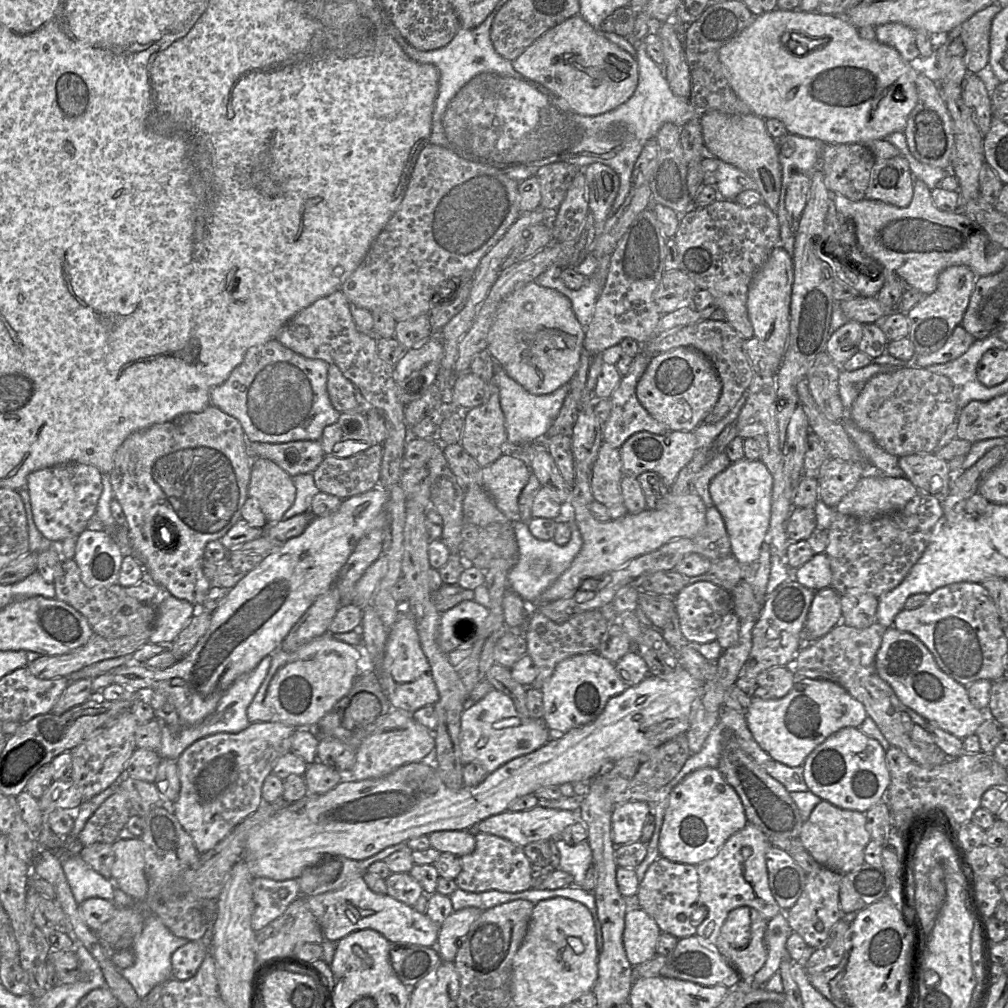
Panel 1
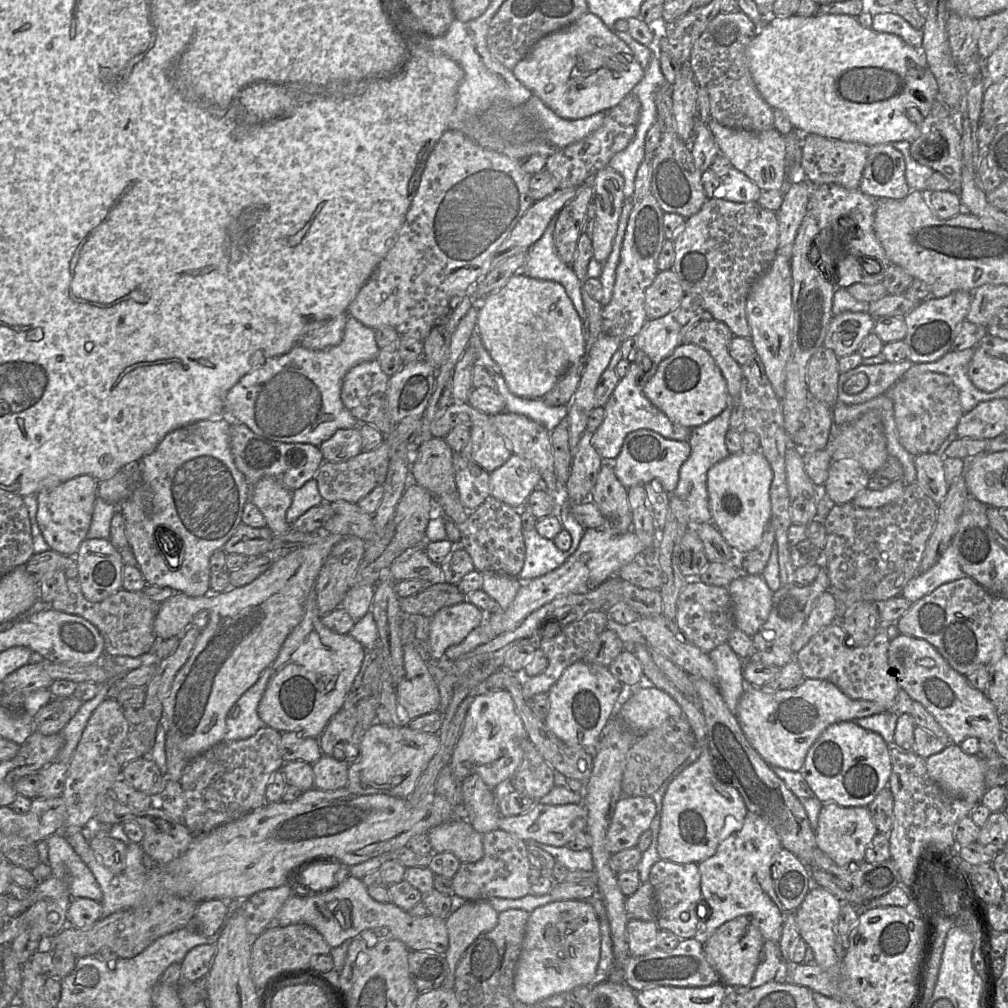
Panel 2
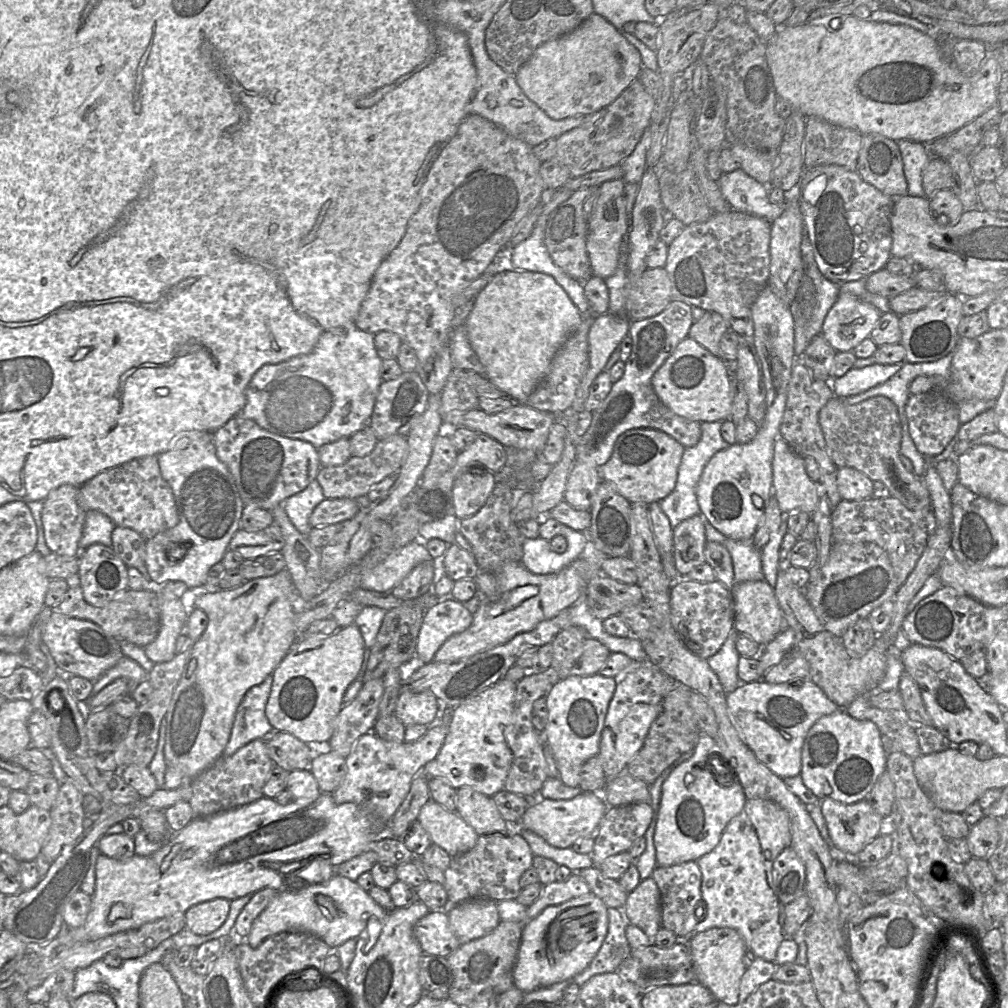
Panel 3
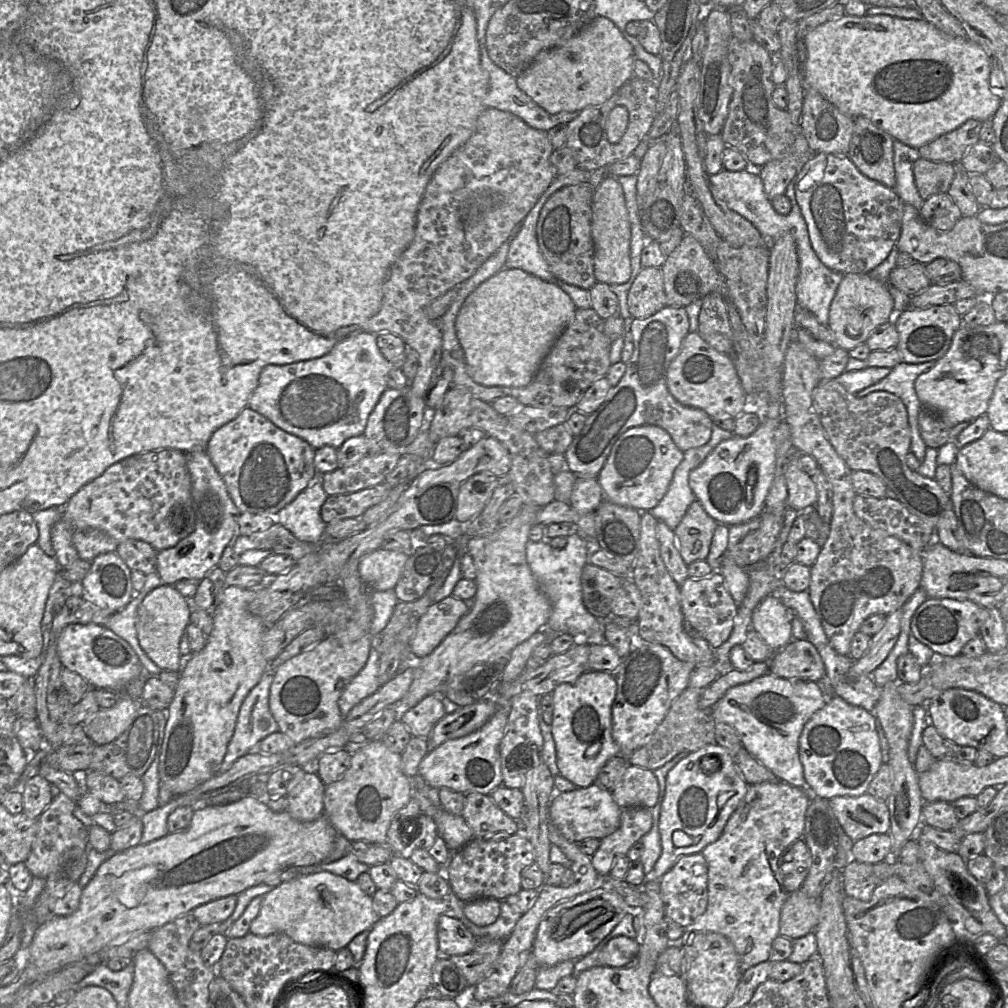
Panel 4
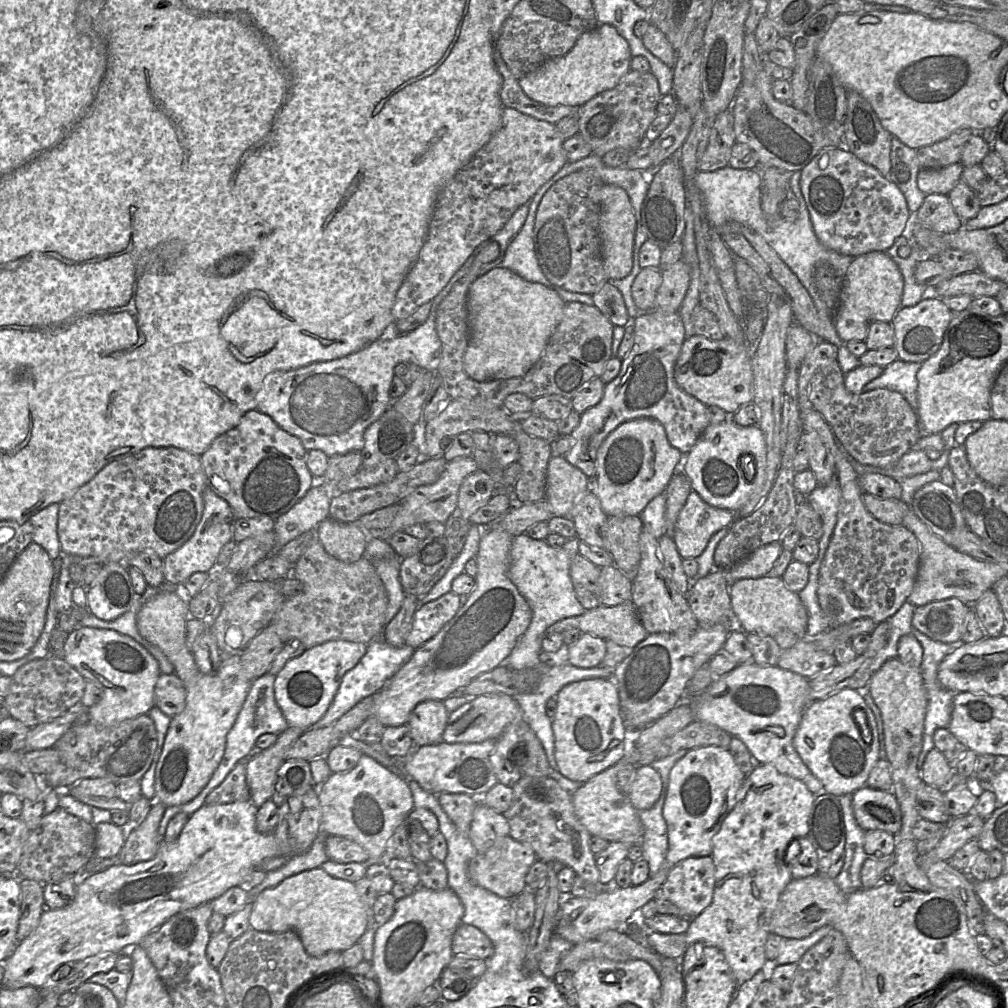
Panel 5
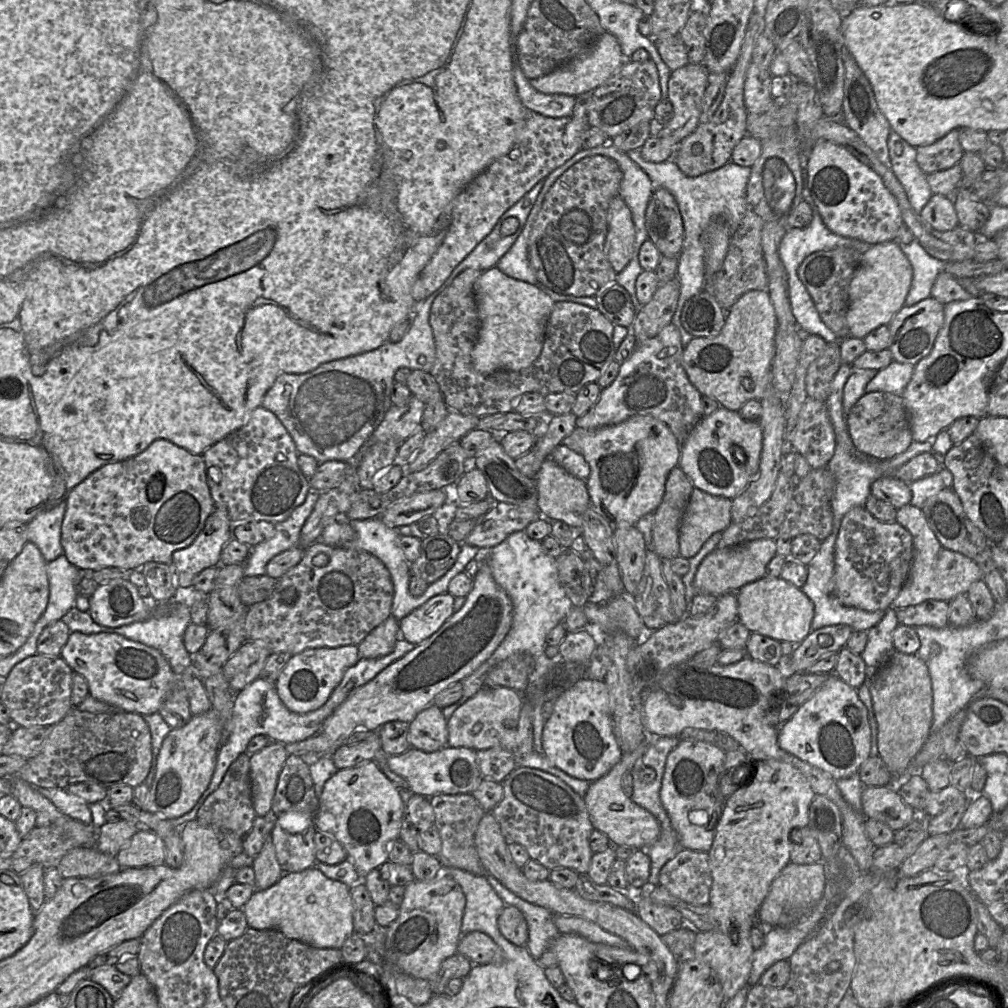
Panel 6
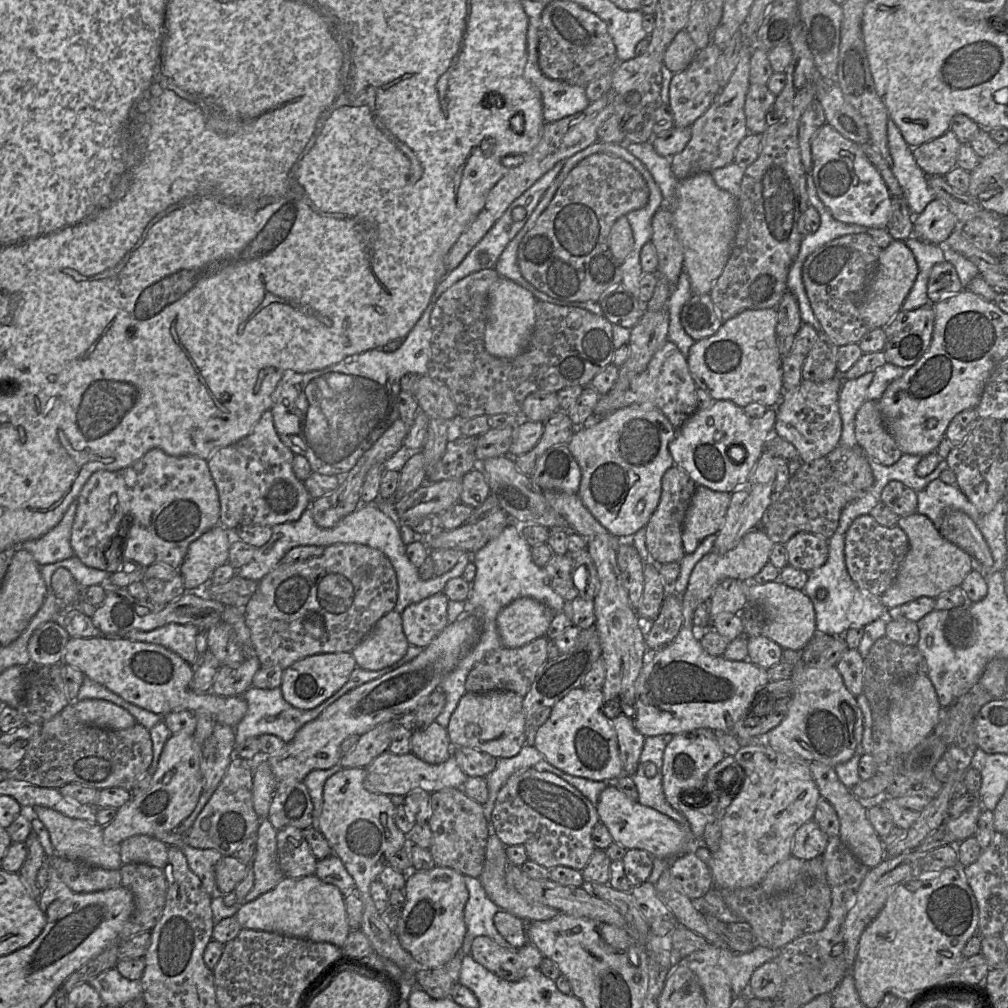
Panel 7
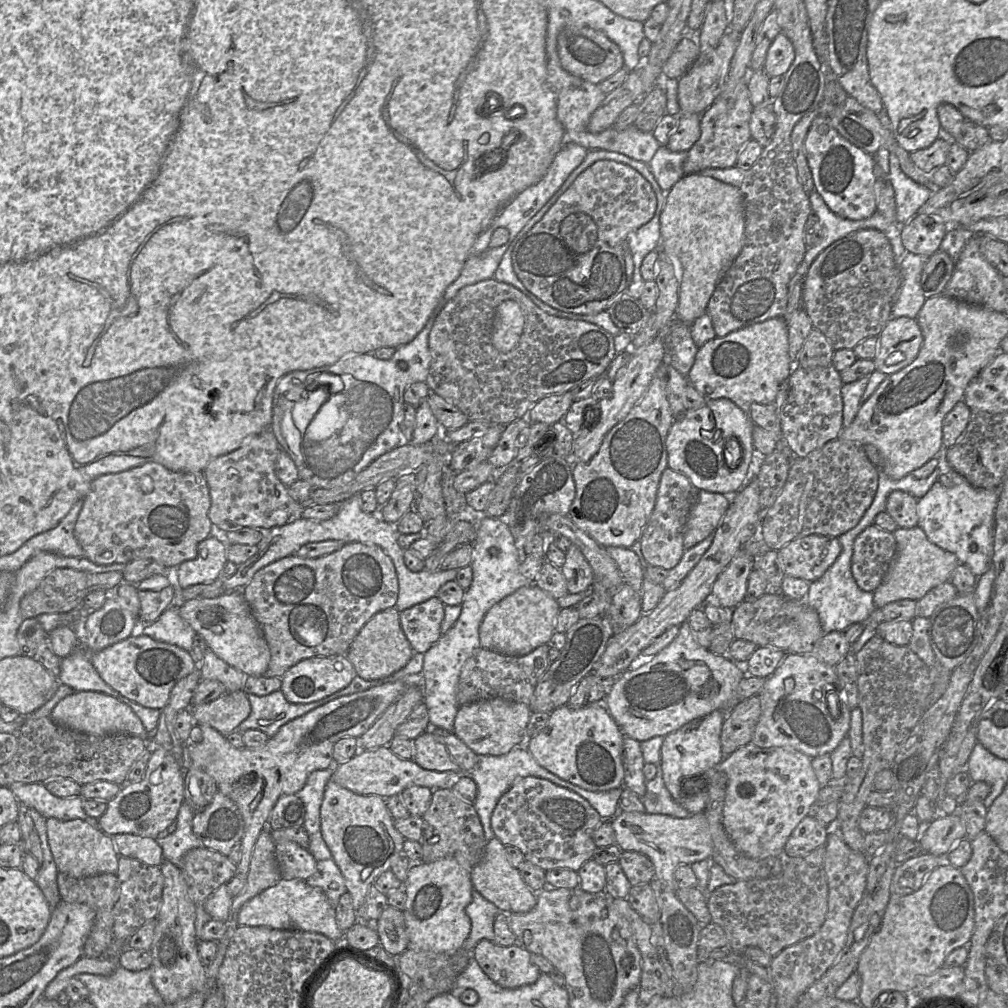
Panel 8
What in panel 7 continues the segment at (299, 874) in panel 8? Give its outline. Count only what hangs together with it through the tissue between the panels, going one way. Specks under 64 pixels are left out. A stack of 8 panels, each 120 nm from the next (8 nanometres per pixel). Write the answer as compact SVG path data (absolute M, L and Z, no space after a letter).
M294 826L277 831L278 864L284 877L302 878L315 874L317 859L302 834Z

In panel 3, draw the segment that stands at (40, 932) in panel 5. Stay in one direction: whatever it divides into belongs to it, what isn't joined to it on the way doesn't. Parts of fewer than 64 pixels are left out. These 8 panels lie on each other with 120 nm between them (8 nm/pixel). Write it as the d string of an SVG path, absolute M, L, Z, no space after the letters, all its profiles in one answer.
M322 792L316 800L309 800L305 798L296 799L292 803L287 805L281 805L273 798L267 798L263 796L252 803L237 808L223 811L207 817L194 818L181 831L177 833L172 833L171 839L169 839L162 848L149 856L139 856L134 854L127 859L118 860L100 854L96 860L95 892L91 896L91 909L87 916L87 919L82 926L77 928L69 928L66 927L64 924L64 930L65 933L74 942L94 941L119 932L137 929L146 923L154 922L161 918L173 916L175 913L186 913L186 911L192 906L216 898L224 898L232 901L248 894L254 894L264 888L275 889L275 886L282 877L282 872L289 871L289 865L294 863L296 860L312 860L314 858L325 858L332 866L337 867L341 863L344 863L354 857L361 855L362 853L367 851L367 846L371 842L381 839L383 837L393 837L388 834L388 826L386 823L382 822L375 815L370 814L365 809L361 808L355 803L335 803L330 793Z

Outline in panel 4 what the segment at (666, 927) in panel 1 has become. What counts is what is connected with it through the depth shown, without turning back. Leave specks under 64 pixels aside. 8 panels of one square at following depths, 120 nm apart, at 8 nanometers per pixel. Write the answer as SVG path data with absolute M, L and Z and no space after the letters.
M702 852L681 856L658 881L665 917L686 927L702 915L707 907L707 882L708 866Z

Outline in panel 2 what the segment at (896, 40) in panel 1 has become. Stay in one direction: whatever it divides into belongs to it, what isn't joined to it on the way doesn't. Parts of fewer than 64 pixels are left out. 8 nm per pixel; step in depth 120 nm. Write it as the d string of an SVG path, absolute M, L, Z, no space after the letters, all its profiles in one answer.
M875 11L872 29L877 32L895 34L914 48L922 49L923 30L913 28L909 22L898 14Z

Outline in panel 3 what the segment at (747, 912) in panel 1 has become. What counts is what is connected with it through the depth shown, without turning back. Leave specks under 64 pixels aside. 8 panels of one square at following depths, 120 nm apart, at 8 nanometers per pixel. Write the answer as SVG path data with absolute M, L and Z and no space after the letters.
M710 928L683 941L689 947L695 981L707 988L716 1001L737 1004L740 981L751 960L741 935L732 928Z

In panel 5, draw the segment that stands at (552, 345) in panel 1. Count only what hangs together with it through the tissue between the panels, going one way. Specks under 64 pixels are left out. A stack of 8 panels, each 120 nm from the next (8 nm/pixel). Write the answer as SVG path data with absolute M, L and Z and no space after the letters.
M496 267L477 278L468 291L469 343L463 359L463 370L477 382L511 379L525 375L540 359L560 323L566 302L552 289L527 281L515 272Z

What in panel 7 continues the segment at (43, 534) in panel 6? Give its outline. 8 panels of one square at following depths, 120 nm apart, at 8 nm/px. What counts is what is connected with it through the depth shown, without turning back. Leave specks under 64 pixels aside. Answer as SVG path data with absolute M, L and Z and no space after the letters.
M73 501L55 527L40 538L28 540L19 547L30 552L40 566L75 556L70 538L76 510L77 501Z

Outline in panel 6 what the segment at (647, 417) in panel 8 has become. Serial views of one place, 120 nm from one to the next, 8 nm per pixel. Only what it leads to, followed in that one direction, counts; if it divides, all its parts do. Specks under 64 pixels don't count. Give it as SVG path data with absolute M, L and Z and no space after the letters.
M650 415L632 416L619 424L606 426L606 427L602 427L594 430L575 428L574 431L568 437L566 437L561 444L581 454L586 460L586 462L589 464L590 476L586 481L586 485L587 485L589 497L591 499L591 505L594 506L594 508L597 511L599 511L600 513L603 513L610 520L613 526L635 525L642 516L655 512L655 510L658 508L658 506L660 505L663 499L663 496L665 493L666 480L668 478L670 471L679 465L680 456L681 456L681 447L682 447L682 445L680 445L679 441L672 433L670 428L661 420Z

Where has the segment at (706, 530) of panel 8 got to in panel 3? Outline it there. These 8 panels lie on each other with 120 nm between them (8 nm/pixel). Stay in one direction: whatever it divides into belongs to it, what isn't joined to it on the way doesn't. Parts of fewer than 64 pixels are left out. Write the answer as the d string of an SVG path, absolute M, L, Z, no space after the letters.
M701 514L681 522L673 529L674 565L679 576L687 576L696 566L705 562L706 522Z

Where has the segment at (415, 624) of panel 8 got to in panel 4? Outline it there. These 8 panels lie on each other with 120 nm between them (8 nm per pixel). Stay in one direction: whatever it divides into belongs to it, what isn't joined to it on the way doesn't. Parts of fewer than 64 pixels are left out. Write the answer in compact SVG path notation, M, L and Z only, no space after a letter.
M454 595L430 605L417 624L410 651L417 659L432 653L468 611L464 600Z

